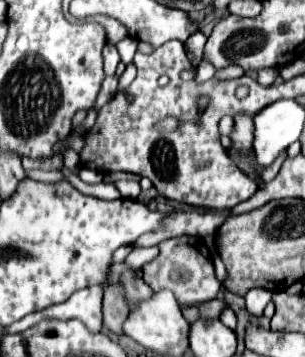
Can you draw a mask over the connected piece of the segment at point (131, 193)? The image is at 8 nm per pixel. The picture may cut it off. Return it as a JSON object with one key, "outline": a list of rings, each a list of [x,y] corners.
{"outline":[[[119,180],[119,182],[115,182],[115,186],[123,198],[137,198],[141,194],[140,185],[137,182],[131,182],[131,180]]]}

